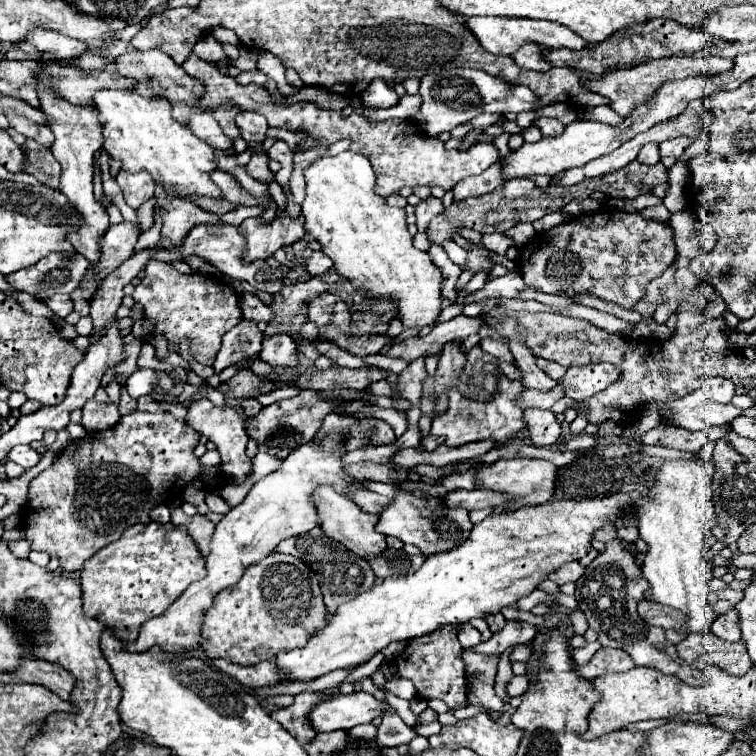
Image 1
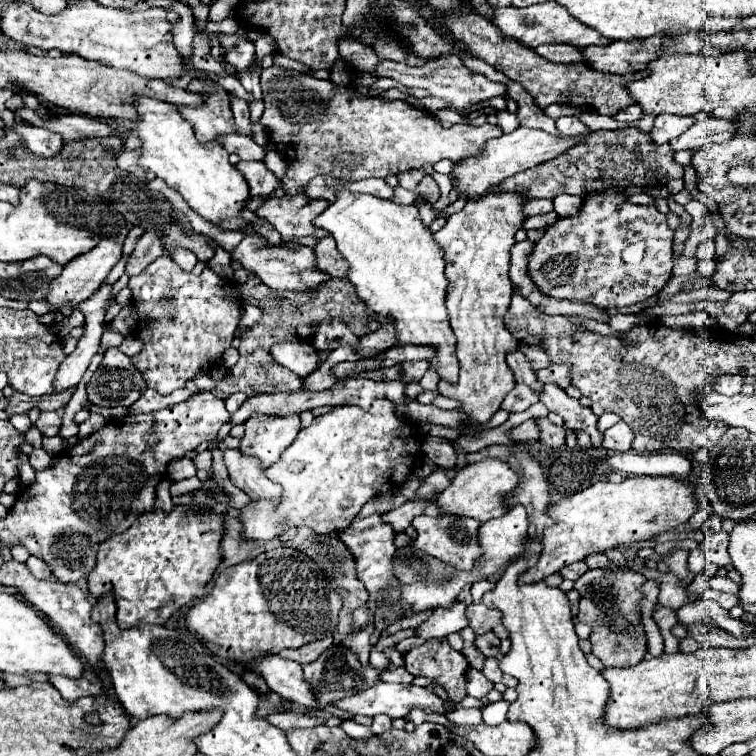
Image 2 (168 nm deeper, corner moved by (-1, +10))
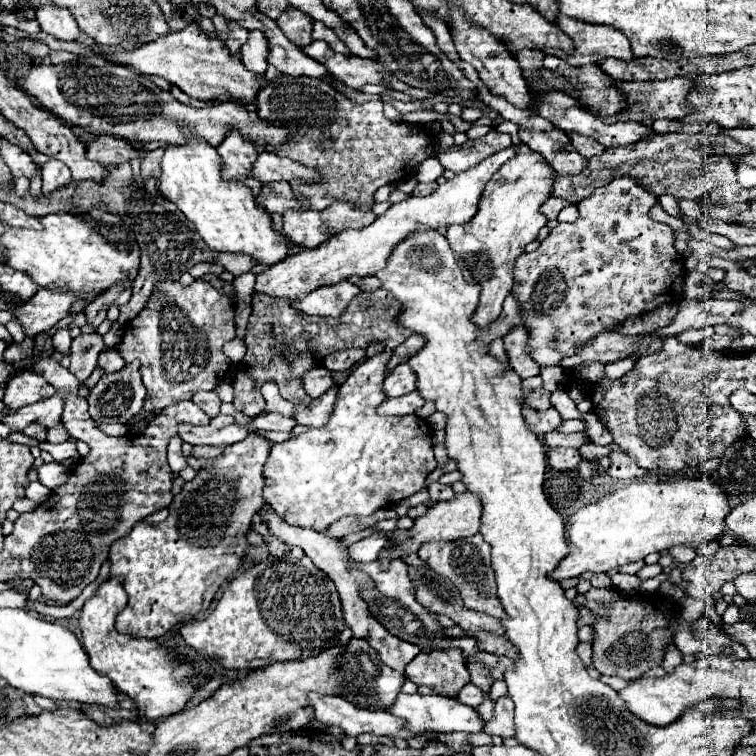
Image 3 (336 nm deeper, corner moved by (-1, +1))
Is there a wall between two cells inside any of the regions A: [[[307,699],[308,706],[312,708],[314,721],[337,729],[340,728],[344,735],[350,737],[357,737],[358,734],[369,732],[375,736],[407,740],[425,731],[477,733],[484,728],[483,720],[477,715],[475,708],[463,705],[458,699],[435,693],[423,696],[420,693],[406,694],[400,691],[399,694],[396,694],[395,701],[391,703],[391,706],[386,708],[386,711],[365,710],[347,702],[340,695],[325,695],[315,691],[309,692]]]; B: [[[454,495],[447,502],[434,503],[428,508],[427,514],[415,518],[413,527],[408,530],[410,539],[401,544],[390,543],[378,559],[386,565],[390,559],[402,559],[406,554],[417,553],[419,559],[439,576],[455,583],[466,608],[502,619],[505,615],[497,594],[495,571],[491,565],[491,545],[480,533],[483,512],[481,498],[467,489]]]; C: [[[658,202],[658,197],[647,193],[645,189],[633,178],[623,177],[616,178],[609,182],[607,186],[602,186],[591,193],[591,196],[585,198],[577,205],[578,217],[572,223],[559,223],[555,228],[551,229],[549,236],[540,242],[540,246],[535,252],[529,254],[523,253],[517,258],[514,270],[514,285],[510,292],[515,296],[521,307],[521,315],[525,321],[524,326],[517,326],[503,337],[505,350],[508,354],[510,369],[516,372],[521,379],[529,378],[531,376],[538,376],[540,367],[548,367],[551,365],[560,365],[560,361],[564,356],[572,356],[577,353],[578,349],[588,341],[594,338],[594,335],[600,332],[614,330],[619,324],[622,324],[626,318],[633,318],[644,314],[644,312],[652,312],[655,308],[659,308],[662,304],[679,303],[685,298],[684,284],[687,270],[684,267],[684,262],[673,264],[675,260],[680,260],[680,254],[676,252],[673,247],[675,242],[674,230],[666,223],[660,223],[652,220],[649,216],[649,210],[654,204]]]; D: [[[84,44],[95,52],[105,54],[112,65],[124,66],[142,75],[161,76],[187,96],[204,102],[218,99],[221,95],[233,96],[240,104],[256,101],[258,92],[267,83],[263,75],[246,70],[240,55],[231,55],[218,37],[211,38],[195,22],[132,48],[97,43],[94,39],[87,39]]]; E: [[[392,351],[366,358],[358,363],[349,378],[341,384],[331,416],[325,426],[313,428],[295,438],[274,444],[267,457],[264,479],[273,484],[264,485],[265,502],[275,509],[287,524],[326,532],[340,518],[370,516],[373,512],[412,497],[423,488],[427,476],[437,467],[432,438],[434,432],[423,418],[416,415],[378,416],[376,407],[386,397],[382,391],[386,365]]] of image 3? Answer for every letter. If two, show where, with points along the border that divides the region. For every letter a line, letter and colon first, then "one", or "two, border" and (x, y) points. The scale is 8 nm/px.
A: two, border (385, 712), (392, 713), (398, 717), (403, 722), (403, 726), (414, 734)
B: two, border (480, 533), (452, 540), (429, 540), (417, 552)
C: two, border (525, 326), (528, 333), (527, 350), (539, 367)
D: one
E: one

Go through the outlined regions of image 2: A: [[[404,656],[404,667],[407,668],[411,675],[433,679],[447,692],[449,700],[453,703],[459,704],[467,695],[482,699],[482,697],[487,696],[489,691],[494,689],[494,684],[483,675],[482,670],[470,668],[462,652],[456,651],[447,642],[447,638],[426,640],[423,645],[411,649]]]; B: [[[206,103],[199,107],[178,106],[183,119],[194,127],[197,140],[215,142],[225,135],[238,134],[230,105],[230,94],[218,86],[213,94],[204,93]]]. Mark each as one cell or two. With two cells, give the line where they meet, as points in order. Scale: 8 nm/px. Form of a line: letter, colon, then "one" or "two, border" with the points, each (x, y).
A: two, border (470, 668), (464, 673), (465, 692), (467, 694)
B: one

